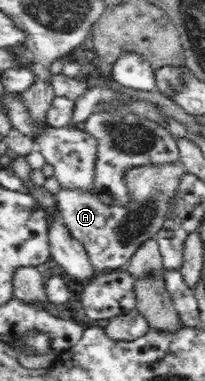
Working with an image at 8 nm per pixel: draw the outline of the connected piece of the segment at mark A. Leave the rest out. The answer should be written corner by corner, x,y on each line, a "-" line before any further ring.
179,160
167,166
147,166
129,170
126,182
131,195
135,196
129,209
103,204
95,194
83,194
75,190
61,189
54,197
59,208
63,210
65,231
81,244
98,274
127,267
139,245
162,229
163,219
168,215
169,201
173,197
173,189
177,187
184,173
185,167

